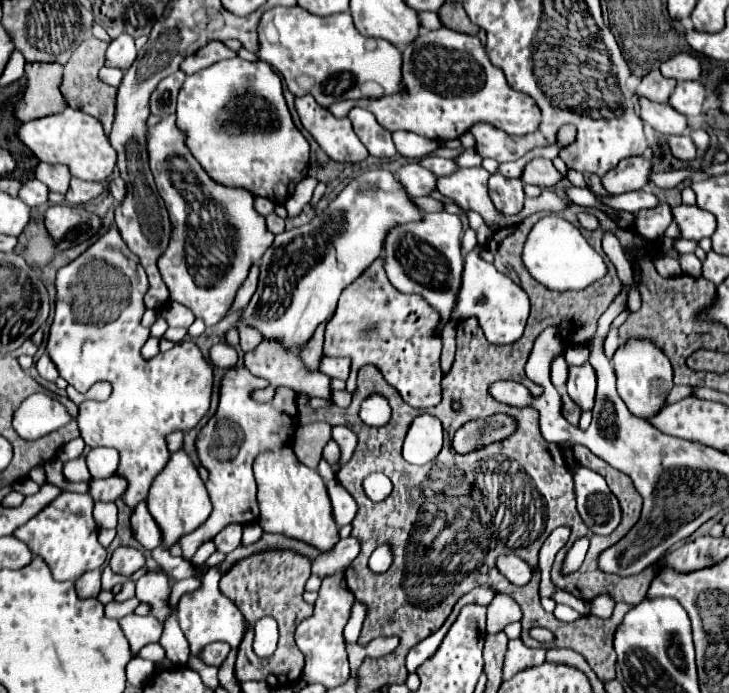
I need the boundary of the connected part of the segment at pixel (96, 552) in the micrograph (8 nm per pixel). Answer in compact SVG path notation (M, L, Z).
M61 493L55 501L51 501L43 511L39 511L39 515L31 517L25 525L21 525L19 529L15 529L15 537L19 541L23 541L31 551L33 555L39 555L47 567L51 569L51 575L57 579L57 581L75 581L79 579L85 571L89 569L99 569L107 557L107 551L101 547L101 543L97 541L97 523L93 519L93 499L91 495L81 495L81 493Z

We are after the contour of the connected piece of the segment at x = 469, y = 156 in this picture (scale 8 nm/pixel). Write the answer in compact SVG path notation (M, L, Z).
M467 149L467 151L461 153L455 161L457 161L459 167L480 167L483 157L481 157L475 149Z

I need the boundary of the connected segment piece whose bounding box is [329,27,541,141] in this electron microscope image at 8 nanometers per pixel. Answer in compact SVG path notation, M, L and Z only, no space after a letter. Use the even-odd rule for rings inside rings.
M437 29L437 31L425 31L421 33L411 45L403 49L403 77L409 93L395 93L387 95L381 99L357 99L357 101L339 101L329 107L329 111L335 117L347 117L347 113L353 107L363 107L371 111L379 125L383 125L387 131L397 131L397 129L421 129L413 131L421 137L427 139L437 139L437 141L447 141L447 139L459 139L463 133L467 133L475 123L491 123L493 127L511 133L511 135L525 135L531 133L539 127L541 123L541 111L537 103L519 91L513 91L507 85L507 79L499 67L495 67L487 59L487 51L481 45L479 37L475 35L465 35L453 29Z

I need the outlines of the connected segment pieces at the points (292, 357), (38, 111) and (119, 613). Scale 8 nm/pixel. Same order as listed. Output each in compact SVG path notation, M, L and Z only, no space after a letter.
M263 339L253 351L245 353L245 367L259 377L271 381L273 387L287 385L293 391L305 391L311 397L329 397L329 377L305 369L299 355L285 351L279 343Z
M27 63L27 91L15 107L19 121L31 121L39 117L53 115L67 107L59 91L59 109L57 109L57 89L63 77L63 65L59 63Z
M137 597L127 599L127 601L123 601L123 603L119 603L119 601L111 601L111 603L105 605L105 615L111 617L111 619L121 619L121 617L133 613L133 609L135 609L137 605L139 605L139 599L137 599Z

